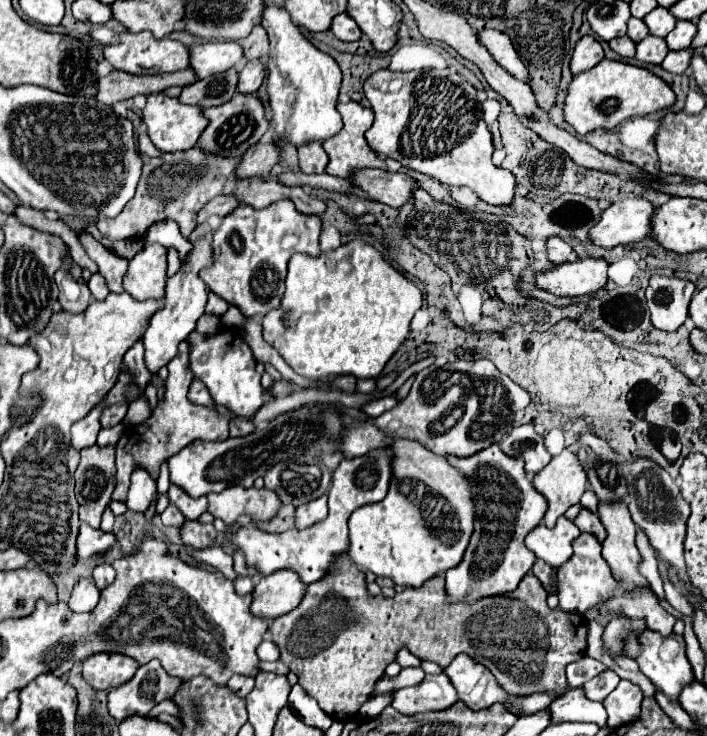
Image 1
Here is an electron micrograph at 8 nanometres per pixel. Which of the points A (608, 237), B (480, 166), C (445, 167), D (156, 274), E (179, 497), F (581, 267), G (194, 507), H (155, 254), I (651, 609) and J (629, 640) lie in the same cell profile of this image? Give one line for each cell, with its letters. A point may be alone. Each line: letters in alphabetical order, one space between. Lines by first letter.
A
B C
D H
E G
F
I
J

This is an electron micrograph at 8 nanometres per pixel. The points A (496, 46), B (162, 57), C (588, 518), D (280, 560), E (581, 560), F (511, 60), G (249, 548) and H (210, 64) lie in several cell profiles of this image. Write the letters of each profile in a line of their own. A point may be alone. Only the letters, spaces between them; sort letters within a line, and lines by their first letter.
A F
B
C
D G
E
H

